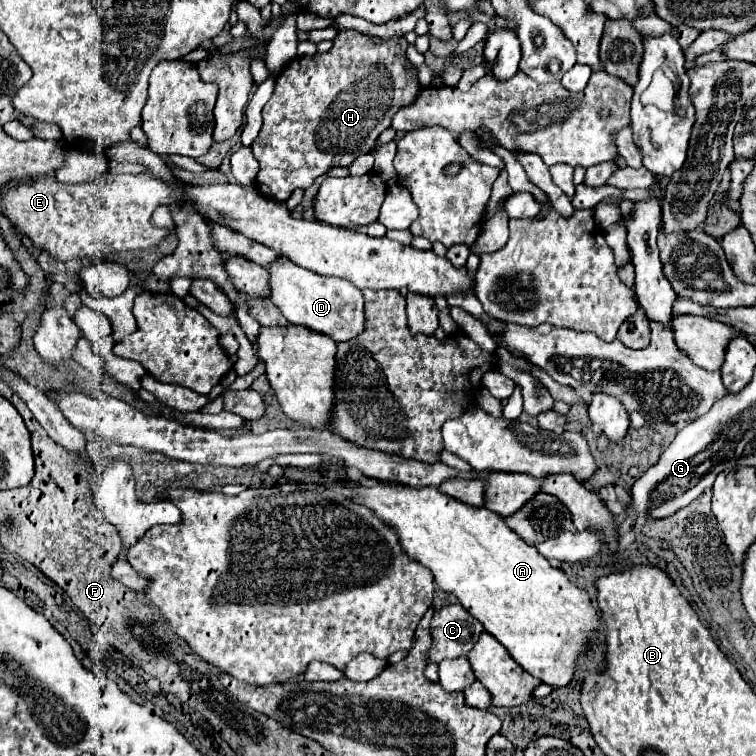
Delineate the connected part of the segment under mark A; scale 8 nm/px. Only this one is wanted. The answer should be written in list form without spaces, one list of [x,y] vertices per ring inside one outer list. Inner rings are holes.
[[[348,483],[346,489],[352,491],[356,503],[366,505],[382,521],[396,529],[402,549],[412,559],[428,567],[436,585],[448,593],[454,593],[462,607],[508,649],[510,657],[520,663],[524,671],[554,689],[566,687],[572,681],[580,649],[590,649],[594,631],[600,627],[596,609],[584,589],[570,583],[562,569],[554,567],[536,551],[536,547],[524,543],[512,529],[508,529],[500,515],[494,515],[484,507],[476,509],[464,505],[448,495],[442,495],[436,487],[412,489],[396,483],[364,487],[360,483]]]

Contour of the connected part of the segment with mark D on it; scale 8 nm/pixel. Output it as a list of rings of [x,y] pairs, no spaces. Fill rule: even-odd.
[[[278,257],[270,267],[270,291],[272,303],[282,311],[282,315],[292,325],[308,327],[310,331],[322,333],[332,337],[334,341],[342,343],[354,339],[364,331],[364,297],[362,291],[356,289],[352,283],[336,277],[322,277],[308,269],[294,265],[286,257]]]

